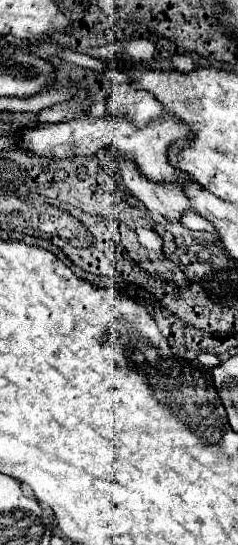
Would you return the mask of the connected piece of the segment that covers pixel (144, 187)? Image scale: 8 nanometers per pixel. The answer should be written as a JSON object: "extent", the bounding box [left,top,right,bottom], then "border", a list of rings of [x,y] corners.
{"extent":[114,156,190,222],"border":[[[114,156],[114,162],[118,162],[118,168],[122,172],[124,186],[130,194],[140,198],[146,208],[158,216],[162,216],[168,222],[178,222],[182,214],[190,212],[190,204],[174,184],[154,184],[138,174],[136,166],[130,160],[122,160],[122,156]]]}

